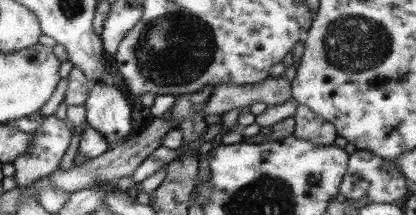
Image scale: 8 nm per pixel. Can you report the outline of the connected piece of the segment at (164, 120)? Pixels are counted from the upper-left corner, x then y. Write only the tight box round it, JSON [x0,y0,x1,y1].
[49,116,176,193]

